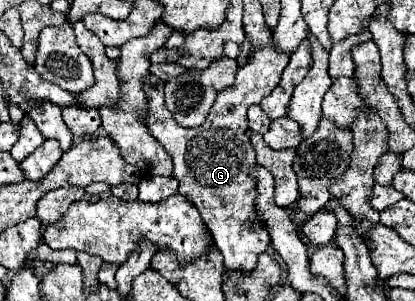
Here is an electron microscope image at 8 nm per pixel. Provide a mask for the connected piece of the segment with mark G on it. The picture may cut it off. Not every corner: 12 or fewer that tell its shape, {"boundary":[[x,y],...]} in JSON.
{"boundary":[[262,47],[200,127],[180,127],[164,83],[144,77],[150,134],[200,211],[226,269],[270,245],[254,225],[246,109],[288,55]]}

